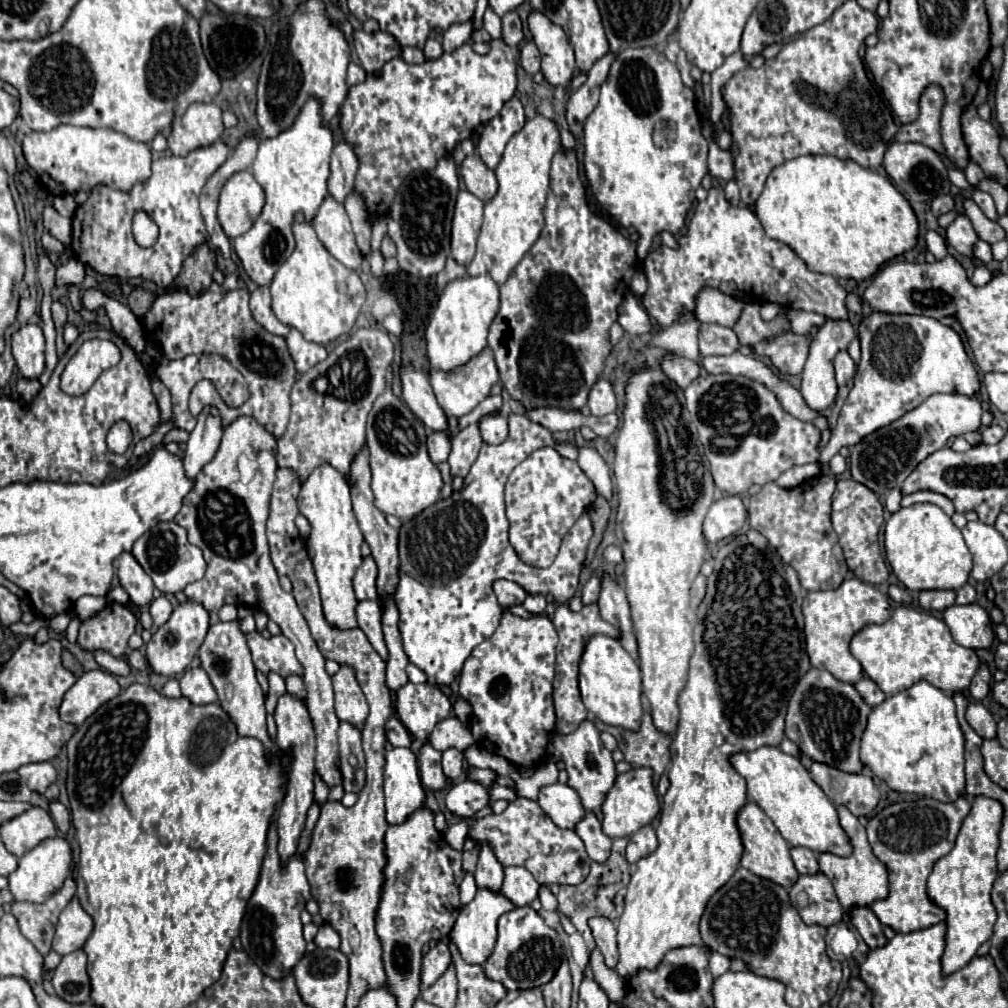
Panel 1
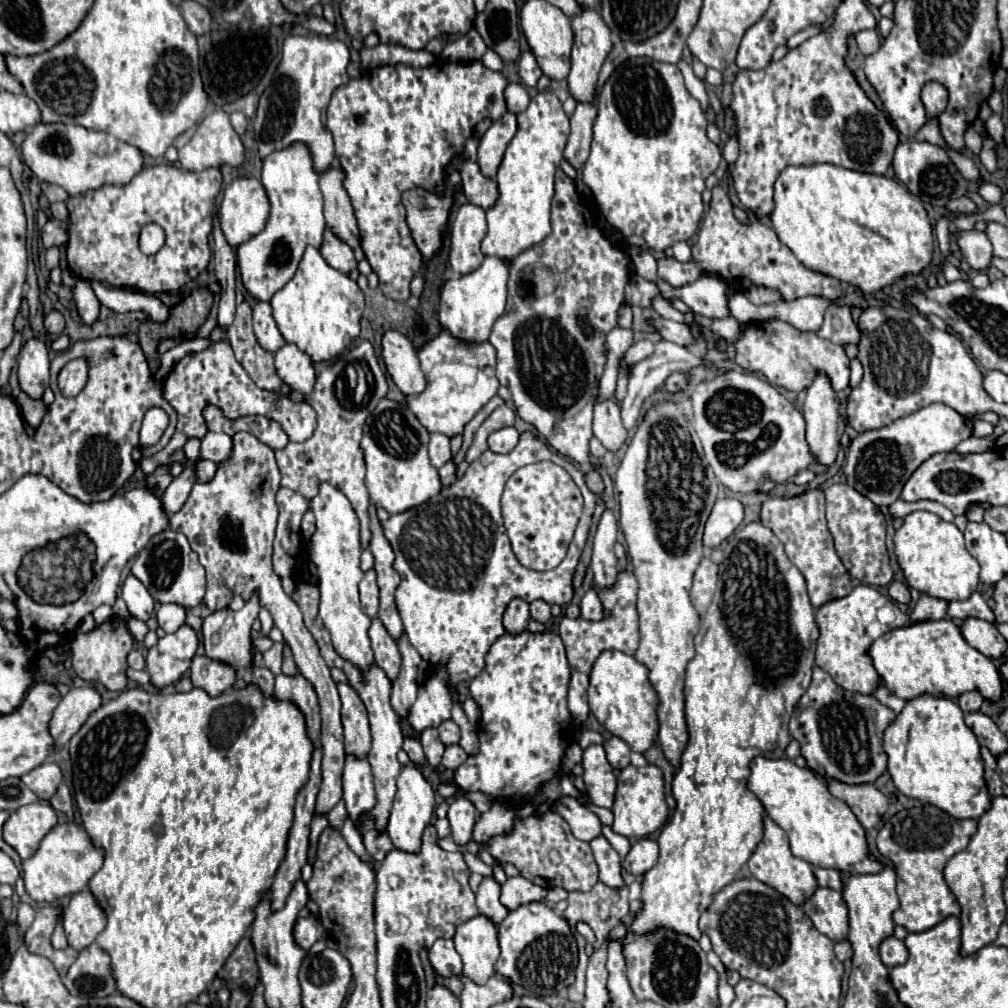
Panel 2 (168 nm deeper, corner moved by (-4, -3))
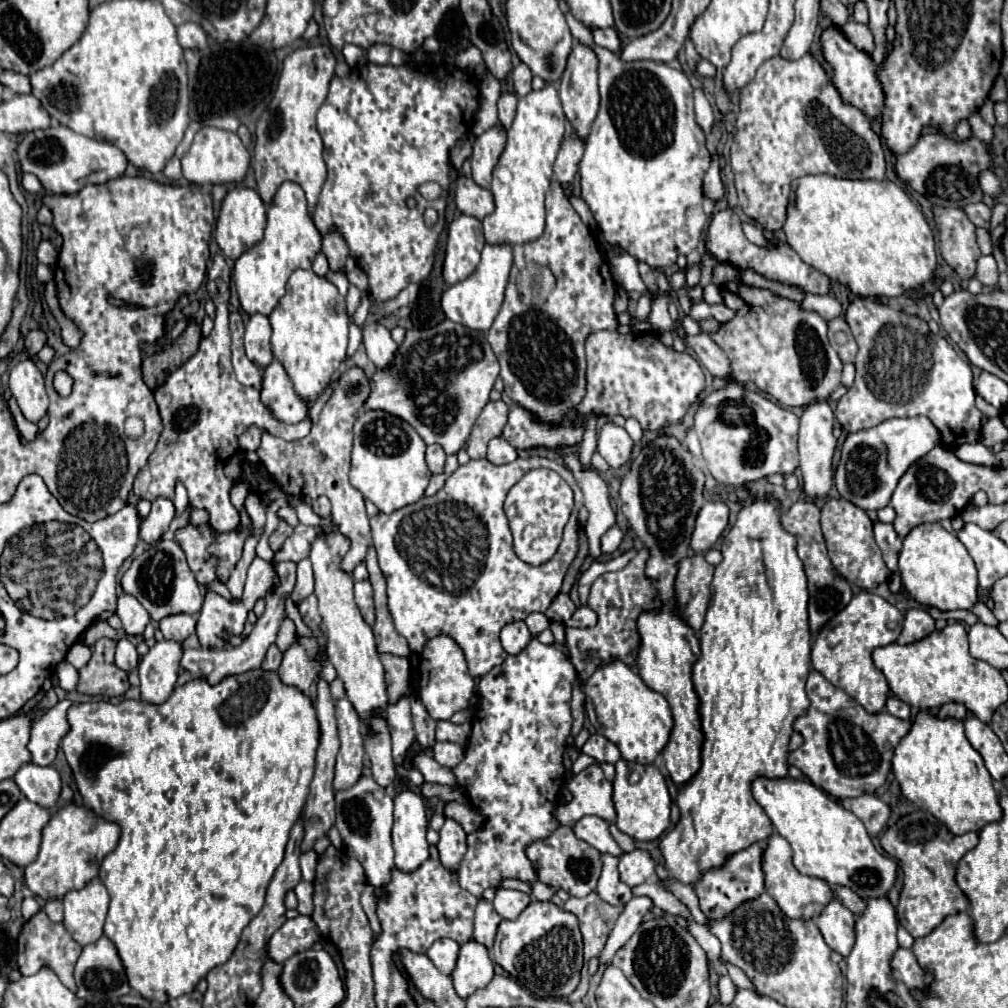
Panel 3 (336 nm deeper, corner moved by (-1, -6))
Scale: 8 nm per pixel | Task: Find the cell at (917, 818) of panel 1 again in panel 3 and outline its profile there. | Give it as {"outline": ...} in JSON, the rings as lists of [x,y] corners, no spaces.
{"outline":[[[917,810],[889,826],[879,842],[881,848],[901,866],[903,888],[899,892],[897,920],[913,938],[927,936],[935,926],[943,922],[943,918],[969,910],[965,894],[955,884],[955,870],[961,856],[977,846],[977,832],[955,836],[935,816]]]}

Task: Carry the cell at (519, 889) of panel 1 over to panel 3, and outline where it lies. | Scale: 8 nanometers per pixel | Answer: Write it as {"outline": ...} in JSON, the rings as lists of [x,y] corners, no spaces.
{"outline":[[[499,888],[495,894],[495,900],[493,900],[493,906],[501,918],[515,920],[527,908],[529,902],[531,902],[531,896],[525,892]]]}

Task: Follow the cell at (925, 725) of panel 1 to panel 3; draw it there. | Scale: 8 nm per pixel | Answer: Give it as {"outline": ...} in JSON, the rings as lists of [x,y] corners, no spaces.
{"outline":[[[921,710],[909,732],[897,744],[891,764],[903,796],[921,810],[931,812],[957,836],[971,830],[979,832],[985,824],[1001,818],[993,778],[979,752],[967,740],[961,720],[939,720],[929,710]]]}

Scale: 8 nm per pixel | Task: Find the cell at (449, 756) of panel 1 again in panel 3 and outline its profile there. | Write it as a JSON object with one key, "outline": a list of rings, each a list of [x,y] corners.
{"outline":[[[437,742],[433,746],[433,756],[441,766],[453,768],[463,760],[465,750],[459,744],[453,744],[453,742]]]}

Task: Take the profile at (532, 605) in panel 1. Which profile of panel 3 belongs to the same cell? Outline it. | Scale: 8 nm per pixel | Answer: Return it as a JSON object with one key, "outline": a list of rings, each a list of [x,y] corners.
{"outline":[[[533,612],[531,616],[527,616],[527,618],[525,618],[525,624],[529,626],[529,632],[531,632],[533,636],[537,636],[539,632],[543,632],[543,630],[549,626],[549,620],[547,620],[547,616],[545,616],[545,614]]]}

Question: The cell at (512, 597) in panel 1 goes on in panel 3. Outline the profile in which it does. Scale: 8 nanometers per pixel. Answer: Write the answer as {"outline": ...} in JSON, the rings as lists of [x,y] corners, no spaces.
{"outline":[[[523,620],[505,624],[501,630],[501,644],[507,654],[519,654],[531,640],[531,632]]]}

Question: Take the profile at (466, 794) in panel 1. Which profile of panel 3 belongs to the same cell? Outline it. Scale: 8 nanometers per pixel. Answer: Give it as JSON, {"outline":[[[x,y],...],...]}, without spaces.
{"outline":[[[445,818],[445,824],[439,830],[439,836],[441,836],[441,840],[437,844],[437,850],[439,850],[443,866],[447,870],[457,870],[461,858],[467,852],[467,834],[463,832],[463,828],[457,820]]]}

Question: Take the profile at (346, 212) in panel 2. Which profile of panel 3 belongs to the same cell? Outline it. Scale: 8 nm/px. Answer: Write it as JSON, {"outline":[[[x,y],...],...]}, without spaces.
{"outline":[[[331,228],[323,236],[323,254],[327,256],[331,270],[343,270],[345,268],[349,248],[347,248],[347,242],[343,240],[343,236],[337,232],[337,228]]]}

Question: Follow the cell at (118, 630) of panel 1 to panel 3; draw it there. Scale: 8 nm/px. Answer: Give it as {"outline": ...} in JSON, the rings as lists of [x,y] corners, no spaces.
{"outline":[[[101,638],[93,644],[93,656],[87,666],[79,670],[77,692],[91,696],[123,696],[129,690],[127,672],[115,666],[117,642]]]}

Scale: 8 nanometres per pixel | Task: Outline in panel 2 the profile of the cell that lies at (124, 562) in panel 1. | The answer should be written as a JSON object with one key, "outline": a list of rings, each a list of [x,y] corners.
{"outline":[[[134,575],[126,577],[120,597],[124,599],[124,603],[126,603],[126,607],[128,607],[132,617],[136,617],[140,621],[148,621],[150,619],[150,615],[154,611],[154,599],[150,597],[146,587]]]}

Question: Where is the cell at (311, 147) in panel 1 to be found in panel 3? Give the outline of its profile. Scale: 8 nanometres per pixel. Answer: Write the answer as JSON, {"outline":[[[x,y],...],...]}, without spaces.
{"outline":[[[283,182],[269,208],[267,208],[267,228],[261,242],[245,250],[233,266],[233,282],[239,294],[241,308],[247,314],[261,312],[265,316],[277,306],[279,298],[285,294],[285,284],[295,268],[311,268],[315,256],[321,252],[321,232],[317,230],[303,188],[295,182]]]}

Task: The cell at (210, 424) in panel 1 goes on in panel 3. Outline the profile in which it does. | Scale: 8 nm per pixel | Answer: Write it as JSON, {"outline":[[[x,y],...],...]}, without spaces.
{"outline":[[[159,498],[153,502],[149,516],[141,524],[141,538],[149,544],[161,540],[161,536],[167,532],[171,520],[175,518],[175,504],[173,500]]]}

